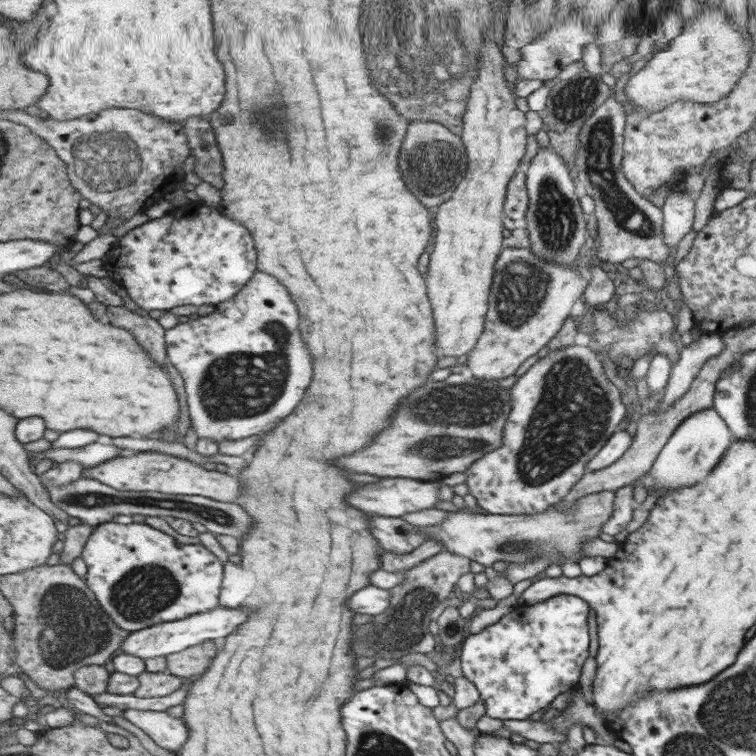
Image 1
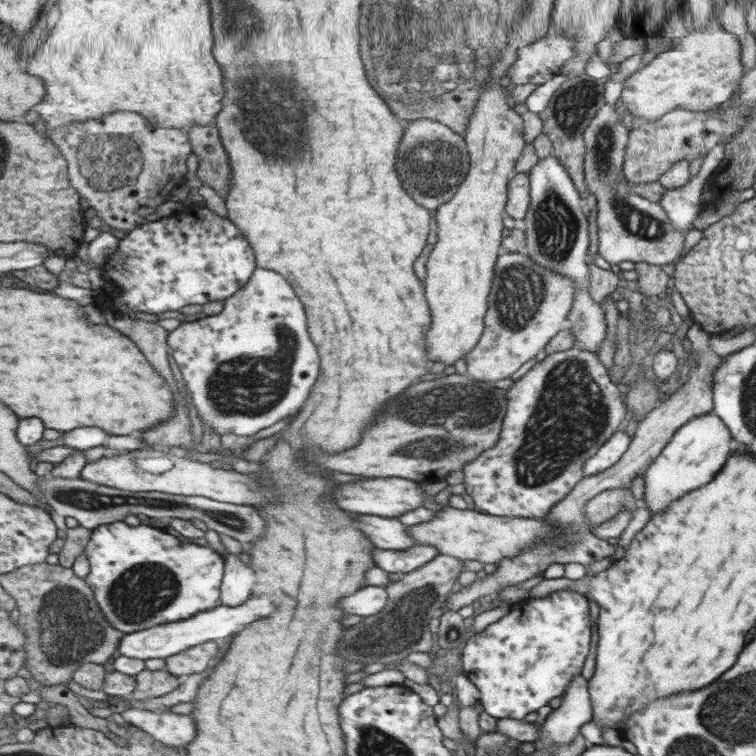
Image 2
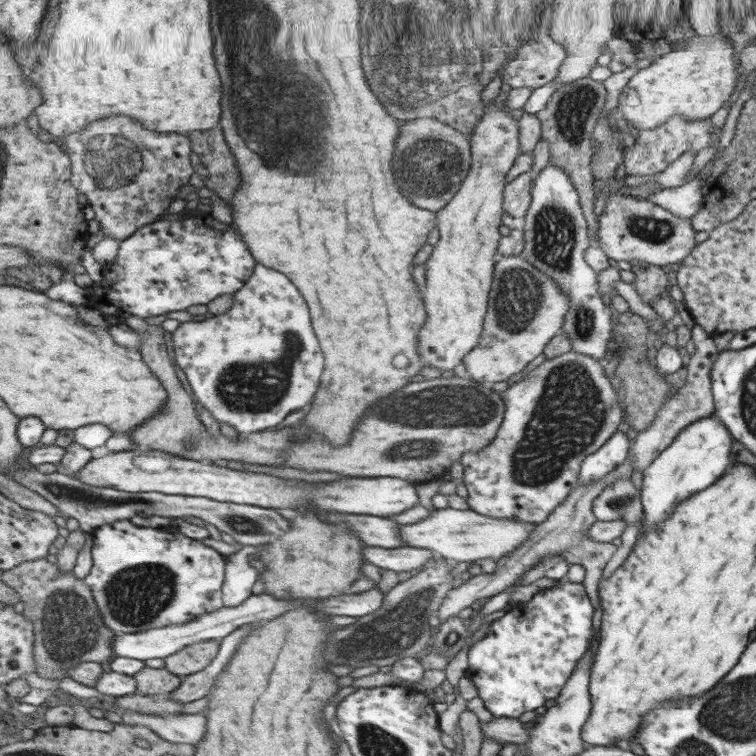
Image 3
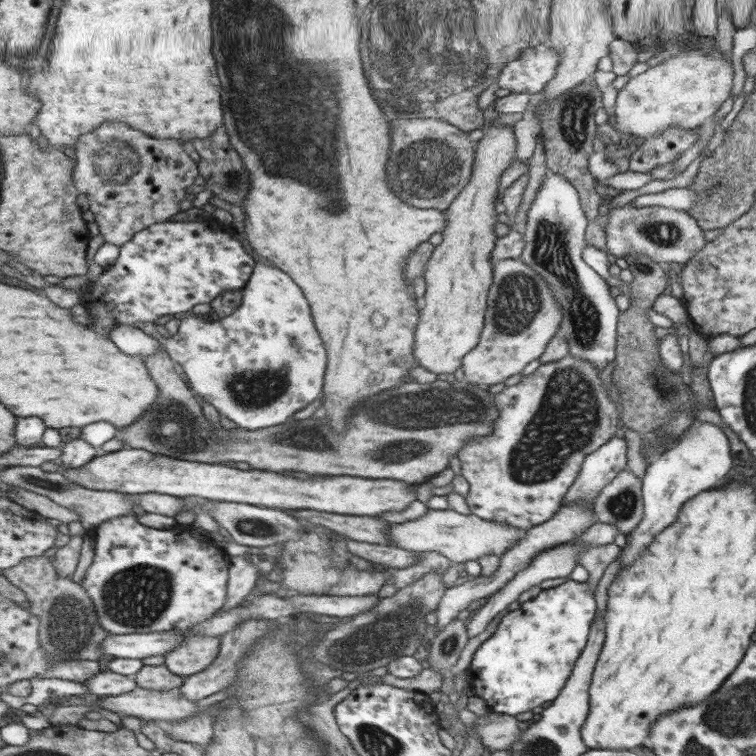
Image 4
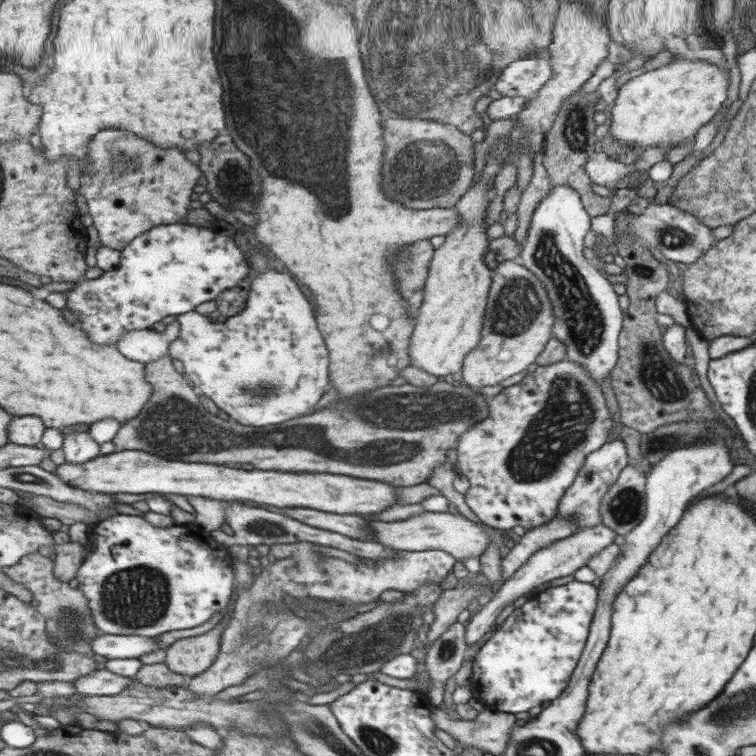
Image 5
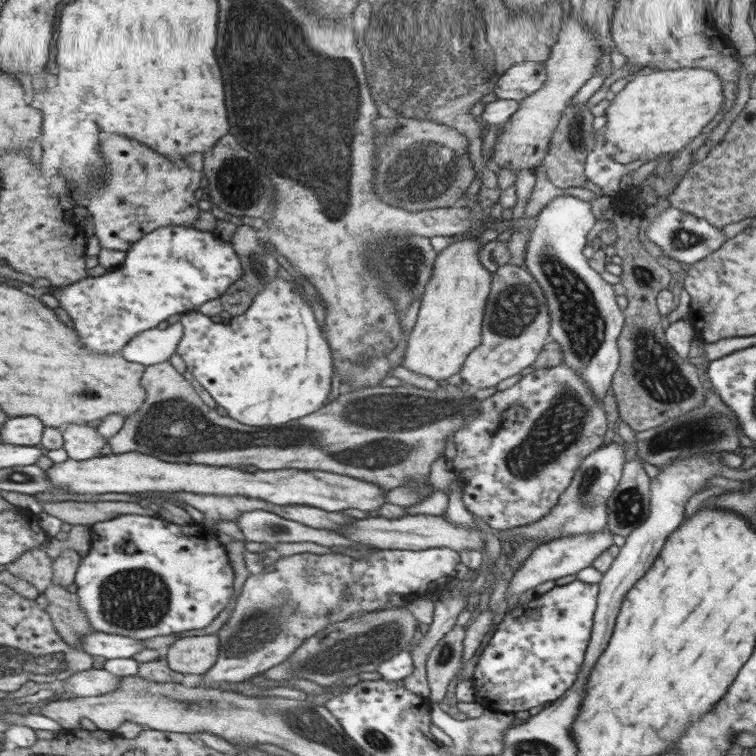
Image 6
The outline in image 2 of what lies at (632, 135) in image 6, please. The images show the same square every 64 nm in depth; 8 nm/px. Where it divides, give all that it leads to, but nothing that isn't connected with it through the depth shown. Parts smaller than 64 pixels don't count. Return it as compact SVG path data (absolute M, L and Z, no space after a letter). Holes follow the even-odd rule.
M718 17L712 18L706 29L696 29L674 40L672 49L658 53L648 65L642 65L626 79L620 100L628 107L632 118L654 121L678 107L710 111L732 96L744 74L742 46L736 35L721 27Z

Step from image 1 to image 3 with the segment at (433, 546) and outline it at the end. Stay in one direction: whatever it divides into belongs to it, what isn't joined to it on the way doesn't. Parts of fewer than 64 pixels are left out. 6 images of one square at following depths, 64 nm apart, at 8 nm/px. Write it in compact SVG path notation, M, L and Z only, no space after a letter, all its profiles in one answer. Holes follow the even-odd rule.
M408 545L400 548L380 548L380 546L362 546L366 552L365 558L373 565L394 570L394 572L410 572L426 564L437 555L434 551L424 547L410 547Z

